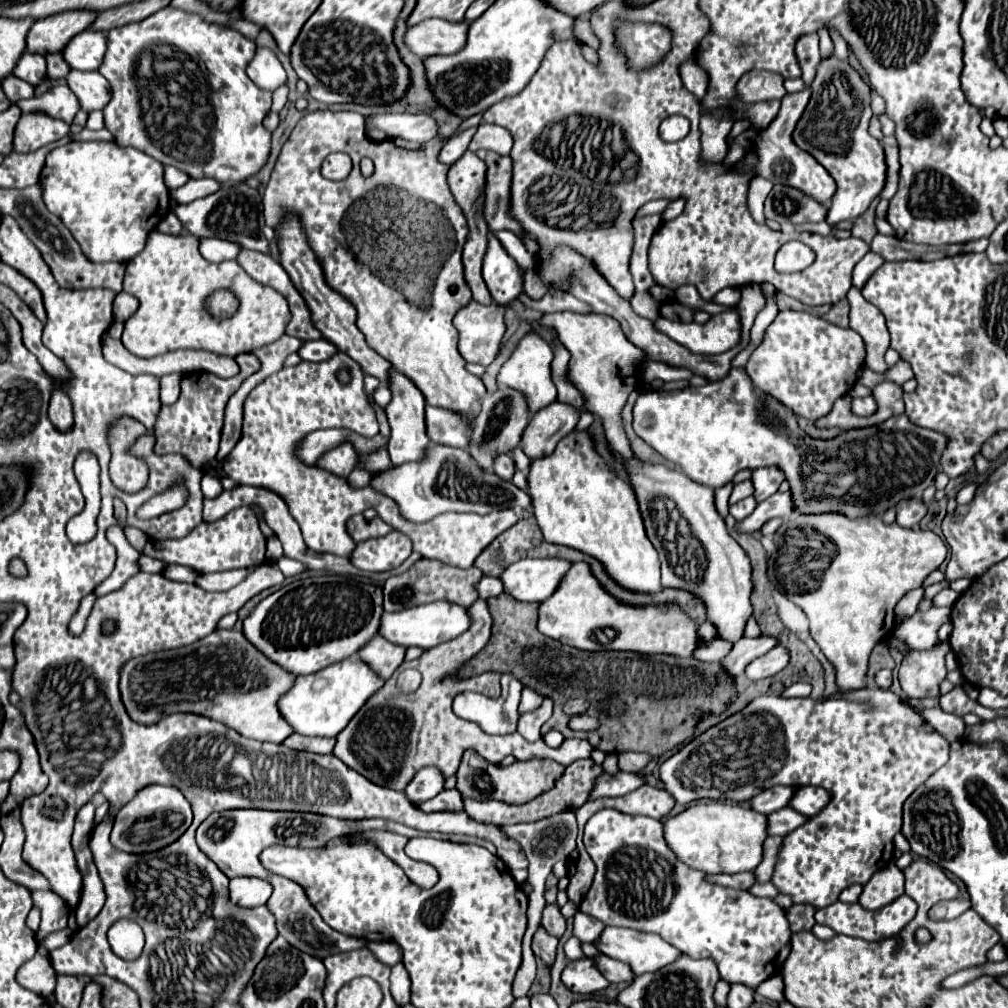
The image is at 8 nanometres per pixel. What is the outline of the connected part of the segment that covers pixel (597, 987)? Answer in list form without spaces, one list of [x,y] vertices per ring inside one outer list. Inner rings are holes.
[[[591,957],[569,961],[563,975],[561,975],[561,981],[565,983],[565,987],[569,991],[579,993],[579,995],[591,995],[591,993],[603,991],[603,989],[607,989],[611,985],[601,975],[601,971],[593,965]]]

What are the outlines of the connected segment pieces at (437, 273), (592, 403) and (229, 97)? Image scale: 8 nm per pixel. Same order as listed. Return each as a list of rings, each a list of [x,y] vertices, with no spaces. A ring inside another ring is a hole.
[[[313,111],[303,117],[293,133],[289,135],[287,143],[283,145],[275,169],[271,173],[271,181],[265,189],[263,195],[263,205],[265,205],[265,223],[269,227],[275,227],[283,211],[293,209],[295,213],[301,215],[301,223],[307,231],[307,239],[311,249],[321,261],[321,267],[325,271],[325,279],[331,289],[347,297],[355,309],[357,309],[357,327],[363,331],[367,343],[381,355],[385,357],[399,373],[409,377],[419,391],[425,395],[425,401],[435,407],[451,409],[457,413],[465,413],[465,417],[475,417],[471,411],[471,405],[485,395],[485,385],[479,377],[471,375],[465,371],[465,359],[461,357],[457,349],[459,333],[453,327],[453,317],[457,309],[461,309],[465,303],[471,301],[471,289],[463,277],[463,263],[461,263],[461,249],[467,241],[469,227],[467,219],[461,211],[461,207],[455,203],[449,185],[447,185],[447,171],[449,165],[439,161],[439,151],[445,145],[445,137],[437,135],[433,141],[427,141],[423,145],[405,141],[401,137],[389,137],[385,141],[373,141],[367,137],[363,131],[363,117],[353,111]],[[343,151],[353,159],[353,171],[347,179],[343,181],[329,181],[321,175],[321,163],[329,153]],[[363,157],[369,157],[375,165],[375,171],[369,177],[363,177],[359,169],[359,161]],[[379,185],[389,185],[389,187],[399,187],[409,191],[411,195],[425,199],[417,201],[413,197],[405,197],[405,193],[397,193],[397,189],[377,189],[377,193],[369,193],[371,189]],[[453,229],[455,229],[455,245],[451,245],[451,255],[441,255],[439,253],[449,253],[449,241],[453,241]],[[391,293],[395,295],[395,309],[397,303],[411,303],[411,317],[391,317],[393,309],[393,299]],[[409,319],[421,319],[421,327],[407,327],[413,325]]]
[[[561,311],[553,315],[543,315],[539,323],[542,326],[557,329],[561,343],[565,343],[565,347],[569,349],[571,359],[569,359],[567,377],[573,383],[573,387],[577,387],[581,395],[585,397],[585,409],[603,419],[611,449],[617,451],[623,459],[633,459],[635,455],[631,451],[625,425],[621,423],[623,421],[621,411],[629,395],[635,391],[639,383],[637,369],[639,369],[639,363],[647,359],[645,351],[629,343],[621,325],[609,315],[579,315],[571,311]],[[627,373],[629,373],[629,379],[625,377]]]
[[[161,9],[159,13],[153,13],[151,17],[147,17],[145,21],[139,23],[131,23],[131,25],[123,25],[117,27],[113,31],[109,31],[109,47],[107,47],[107,55],[103,59],[103,69],[99,67],[99,73],[103,73],[107,77],[107,81],[111,83],[111,101],[107,103],[107,107],[103,109],[105,115],[105,127],[111,131],[111,135],[115,137],[115,143],[121,147],[135,147],[141,149],[143,153],[149,153],[149,157],[161,161],[163,165],[173,165],[181,171],[185,171],[191,179],[199,179],[199,177],[213,177],[217,179],[221,185],[235,185],[235,183],[243,183],[245,179],[249,179],[251,175],[255,175],[267,161],[269,157],[269,147],[271,147],[271,133],[263,127],[263,117],[267,115],[267,111],[271,109],[271,91],[259,89],[245,73],[247,63],[255,57],[257,45],[253,39],[241,35],[235,29],[229,29],[225,25],[217,25],[217,23],[207,23],[201,17],[197,17],[197,13],[185,13],[181,9]]]

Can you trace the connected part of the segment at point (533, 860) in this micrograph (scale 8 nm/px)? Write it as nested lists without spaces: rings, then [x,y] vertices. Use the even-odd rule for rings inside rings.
[[[563,811],[533,823],[517,823],[517,825],[507,825],[503,831],[515,839],[527,853],[529,859],[529,879],[547,879],[551,873],[551,867],[555,861],[567,859],[569,853],[575,849],[575,839],[577,839],[577,821],[573,811]]]

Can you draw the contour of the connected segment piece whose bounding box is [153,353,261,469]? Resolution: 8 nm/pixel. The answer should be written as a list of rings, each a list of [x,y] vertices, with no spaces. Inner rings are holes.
[[[241,353],[241,355],[235,357],[235,361],[237,361],[237,365],[241,369],[235,377],[231,377],[231,379],[219,379],[215,375],[195,373],[193,377],[197,377],[197,379],[189,379],[189,383],[183,387],[183,393],[177,399],[177,403],[161,407],[157,423],[153,427],[153,435],[155,435],[155,447],[153,447],[153,451],[157,455],[181,453],[181,455],[185,455],[189,459],[189,463],[193,467],[199,467],[199,469],[215,459],[217,449],[219,449],[221,429],[223,429],[225,405],[227,405],[229,397],[241,387],[241,383],[249,375],[257,373],[257,369],[261,367],[261,363],[257,361],[257,357],[253,353]]]

